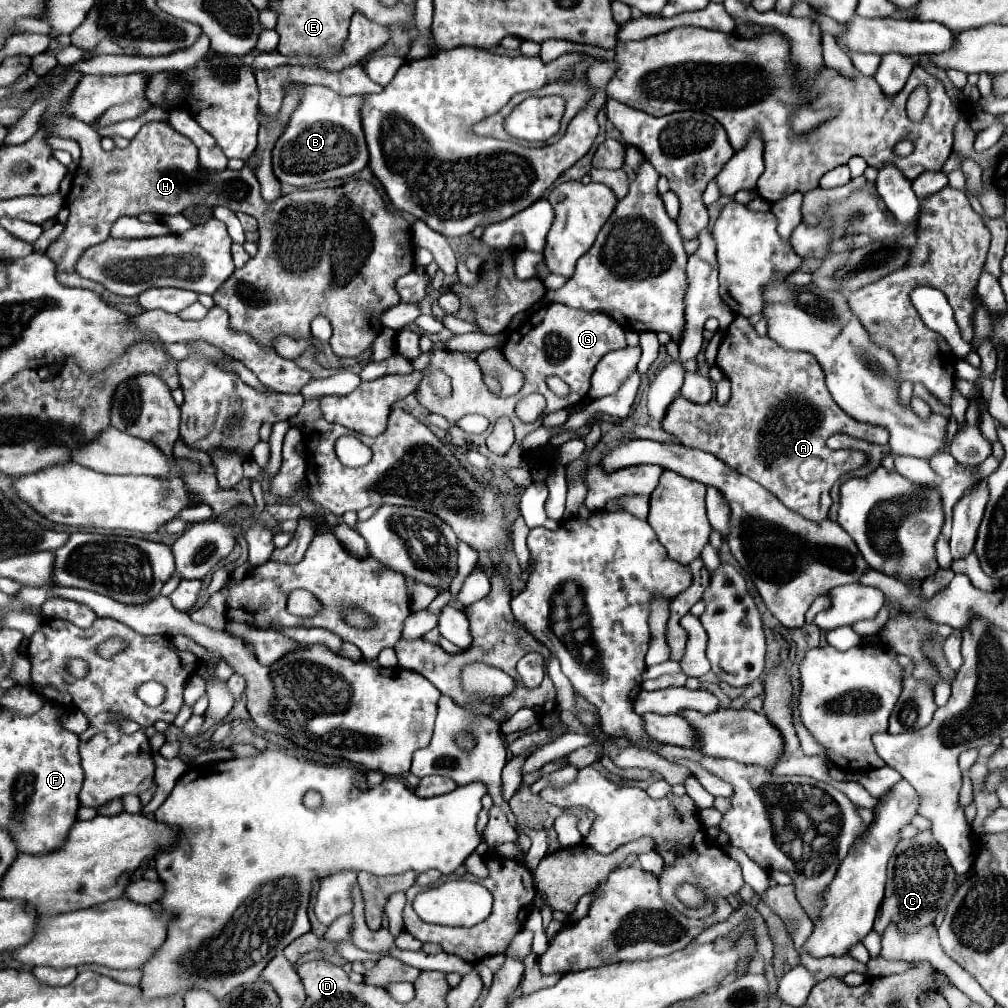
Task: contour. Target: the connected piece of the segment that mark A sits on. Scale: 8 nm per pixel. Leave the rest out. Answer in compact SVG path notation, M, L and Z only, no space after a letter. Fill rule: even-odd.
M736 317L732 325L726 329L726 335L720 343L716 365L731 382L730 401L726 405L718 405L714 399L706 405L696 405L682 395L678 395L664 421L660 421L660 429L674 435L682 445L696 447L700 451L714 453L720 461L728 467L740 471L742 475L750 475L756 483L776 495L788 509L800 513L810 521L822 521L828 517L830 509L830 489L832 485L852 469L858 469L866 463L866 455L858 451L832 451L826 447L826 439L834 433L846 433L856 439L864 439L870 443L886 445L888 431L876 425L858 423L848 417L832 399L824 383L824 371L818 361L804 351L784 351L776 341L768 339L766 335L760 337L752 323L744 317Z

